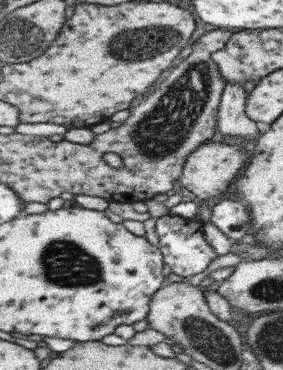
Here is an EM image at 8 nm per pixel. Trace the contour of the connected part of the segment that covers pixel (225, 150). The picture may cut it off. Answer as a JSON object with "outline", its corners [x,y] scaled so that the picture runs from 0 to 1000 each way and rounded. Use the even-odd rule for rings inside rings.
{"outline":[[[717,384],[703,392],[700,405],[675,411],[643,459],[643,476],[633,481],[640,497],[686,519],[707,541],[753,546],[784,535],[802,516],[802,503],[823,492],[823,481],[837,476],[837,465],[859,454],[859,435],[873,430],[866,400],[845,395],[816,395],[795,384]]]}

